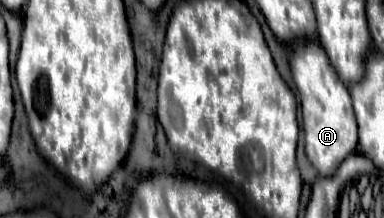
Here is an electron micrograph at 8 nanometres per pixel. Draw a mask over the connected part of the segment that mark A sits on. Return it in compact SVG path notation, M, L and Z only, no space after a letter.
M319 43L295 45L291 57L291 73L301 99L307 159L319 171L319 175L331 177L341 161L357 151L357 129L351 95L347 85L335 75Z

